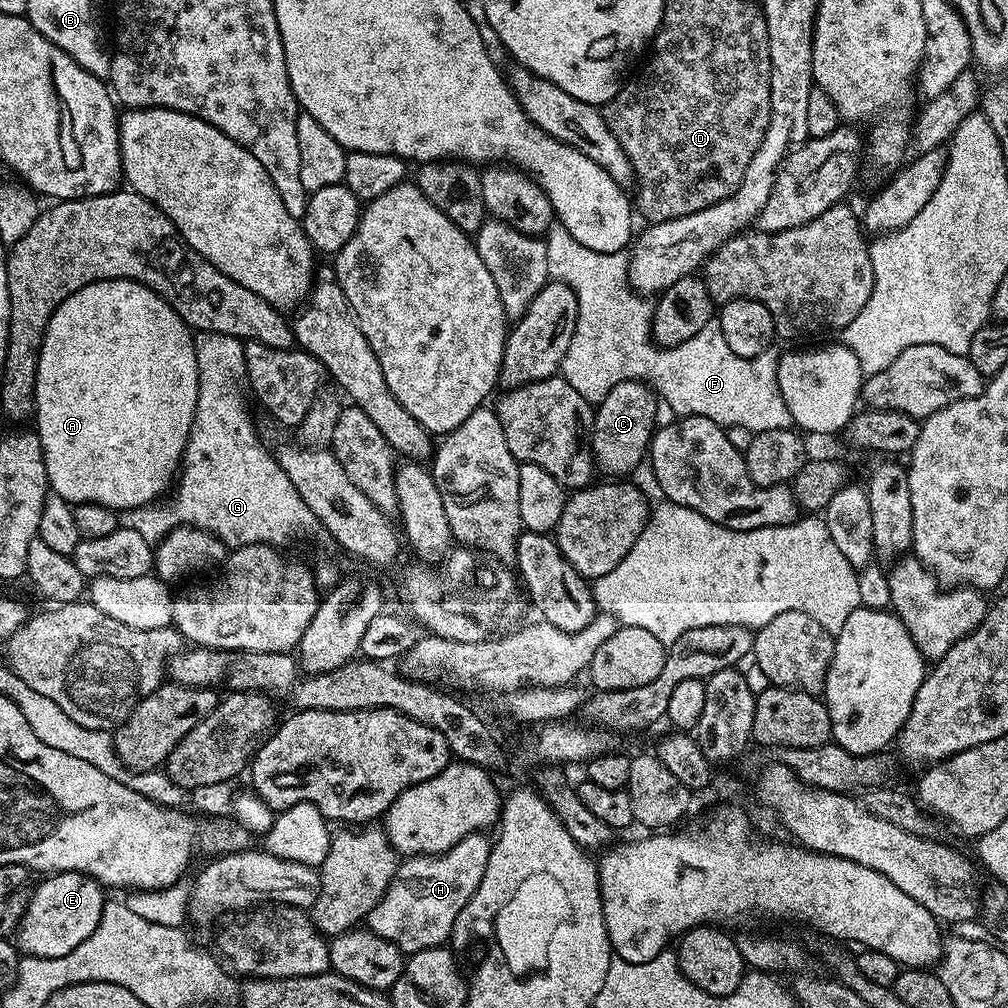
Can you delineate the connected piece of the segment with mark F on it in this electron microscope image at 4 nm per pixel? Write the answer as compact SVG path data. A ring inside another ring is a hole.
M559 222L553 223L548 229L544 245L549 277L557 284L570 286L578 298L574 338L570 338L570 350L566 350L562 358L559 375L563 376L566 382L570 382L570 386L574 386L574 390L578 390L578 394L582 394L582 398L586 398L589 404L600 404L602 398L606 398L606 394L610 394L610 390L618 386L618 382L643 380L663 403L664 400L668 403L669 410L676 412L672 414L677 417L710 418L725 430L745 428L748 434L793 427L790 410L778 390L778 356L775 351L763 352L749 360L738 358L738 354L734 354L734 350L726 346L726 338L722 338L722 330L716 322L698 330L694 338L682 342L676 348L662 348L652 339L653 301L635 291L628 282L627 251L590 250L590 246L582 246L582 242L578 242L578 238L574 238L574 234L570 234L570 230L566 230L566 226Z

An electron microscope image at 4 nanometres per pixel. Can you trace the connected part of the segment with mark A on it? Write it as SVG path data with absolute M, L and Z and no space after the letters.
M99 280L90 286L82 286L70 298L54 310L42 338L42 350L38 354L38 382L36 383L36 414L34 431L41 438L48 487L55 495L75 506L86 502L98 502L117 510L143 508L151 504L164 491L169 491L177 475L184 447L192 429L198 406L198 358L193 329L162 299L155 290L136 280Z

